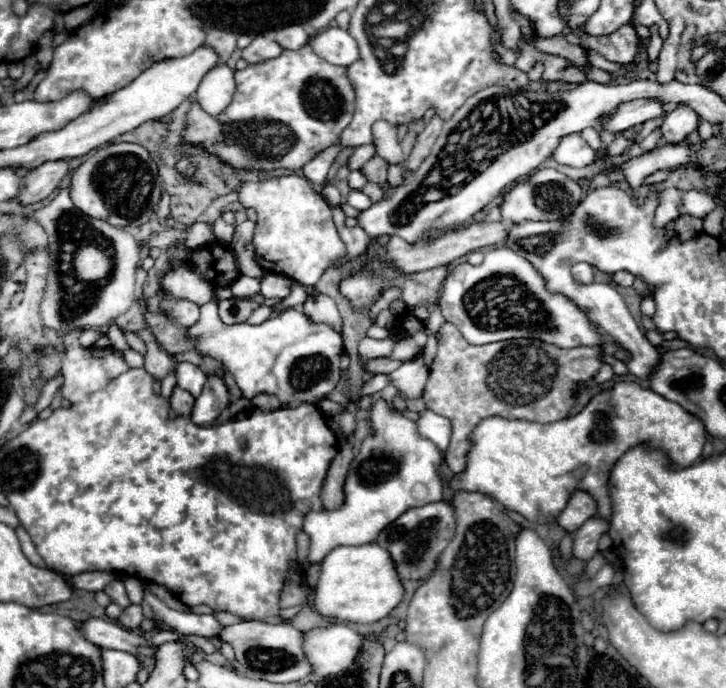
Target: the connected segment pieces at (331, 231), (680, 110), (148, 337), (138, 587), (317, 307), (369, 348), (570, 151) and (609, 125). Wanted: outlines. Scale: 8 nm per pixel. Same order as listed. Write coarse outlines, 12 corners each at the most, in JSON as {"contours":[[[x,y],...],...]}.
{"contours":[[[298,174],[245,182],[256,262],[314,286],[346,256]],[[680,104],[660,126],[668,144],[680,144],[698,128],[698,114]],[[148,324],[138,336],[148,348],[146,372],[162,380],[172,372],[172,358],[158,350]],[[124,578],[124,586],[132,604],[142,602],[142,582]],[[310,294],[304,314],[312,322],[342,328],[336,302],[326,294]],[[390,340],[360,342],[360,354],[364,358],[378,358],[392,354],[394,344]],[[580,134],[562,138],[552,158],[558,164],[586,168],[596,162]],[[654,98],[632,100],[604,120],[618,134],[666,110]]]}

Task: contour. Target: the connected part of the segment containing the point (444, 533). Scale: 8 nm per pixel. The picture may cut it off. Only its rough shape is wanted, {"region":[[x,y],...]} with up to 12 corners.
{"region":[[446,502],[410,508],[376,542],[400,578],[424,580],[452,540]]}

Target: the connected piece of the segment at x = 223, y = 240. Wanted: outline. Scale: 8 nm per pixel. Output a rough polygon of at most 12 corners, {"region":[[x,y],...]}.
{"region":[[222,218],[214,224],[216,242],[232,242],[232,226],[226,226]]}

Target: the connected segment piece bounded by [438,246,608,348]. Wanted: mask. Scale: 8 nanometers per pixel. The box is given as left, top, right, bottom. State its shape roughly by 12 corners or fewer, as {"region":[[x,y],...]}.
{"region":[[504,246],[456,264],[438,306],[478,346],[608,340]]}

